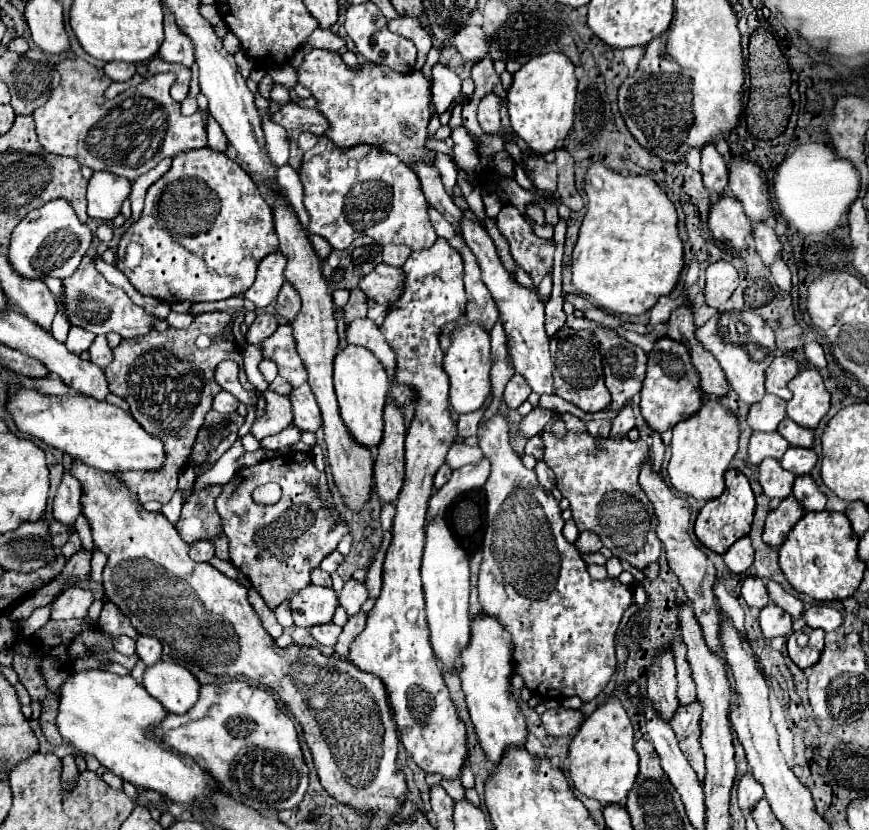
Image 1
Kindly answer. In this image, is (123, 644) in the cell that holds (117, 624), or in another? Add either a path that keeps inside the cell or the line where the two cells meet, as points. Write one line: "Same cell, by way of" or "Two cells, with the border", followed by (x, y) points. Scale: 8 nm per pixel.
Two cells, with the border (110, 637), (126, 635), (130, 638), (135, 639)

